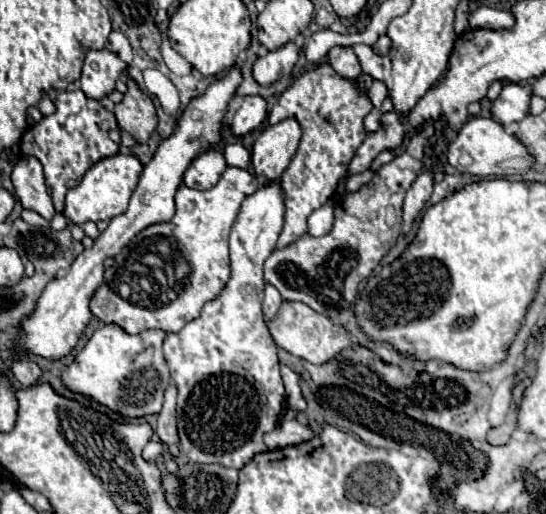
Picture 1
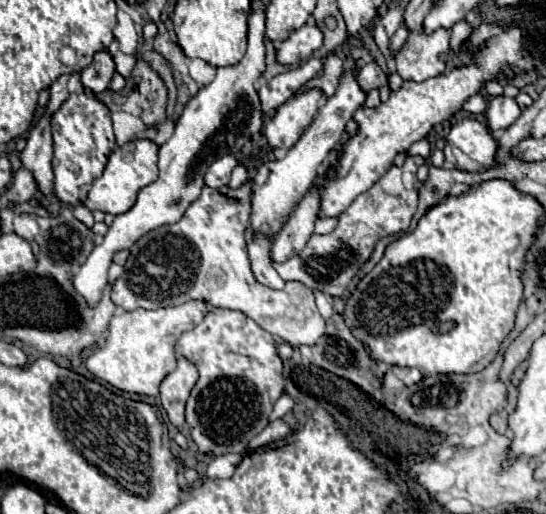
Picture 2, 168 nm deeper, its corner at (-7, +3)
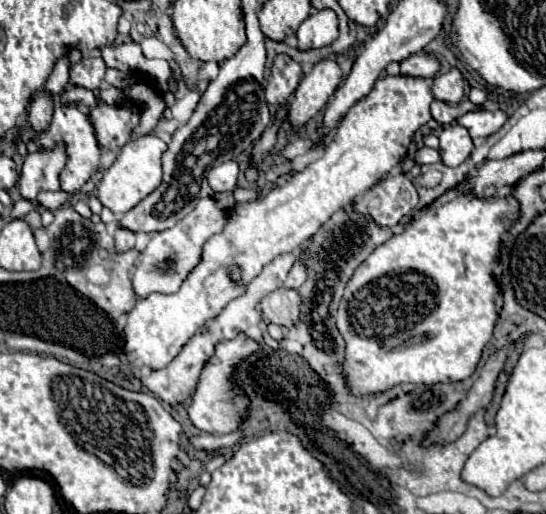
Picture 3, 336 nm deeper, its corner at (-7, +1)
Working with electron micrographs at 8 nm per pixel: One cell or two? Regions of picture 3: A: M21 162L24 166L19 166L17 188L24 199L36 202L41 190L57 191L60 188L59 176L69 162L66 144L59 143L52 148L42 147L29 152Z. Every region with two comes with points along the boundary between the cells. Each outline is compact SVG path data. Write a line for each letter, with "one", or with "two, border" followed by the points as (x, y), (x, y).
A: one

